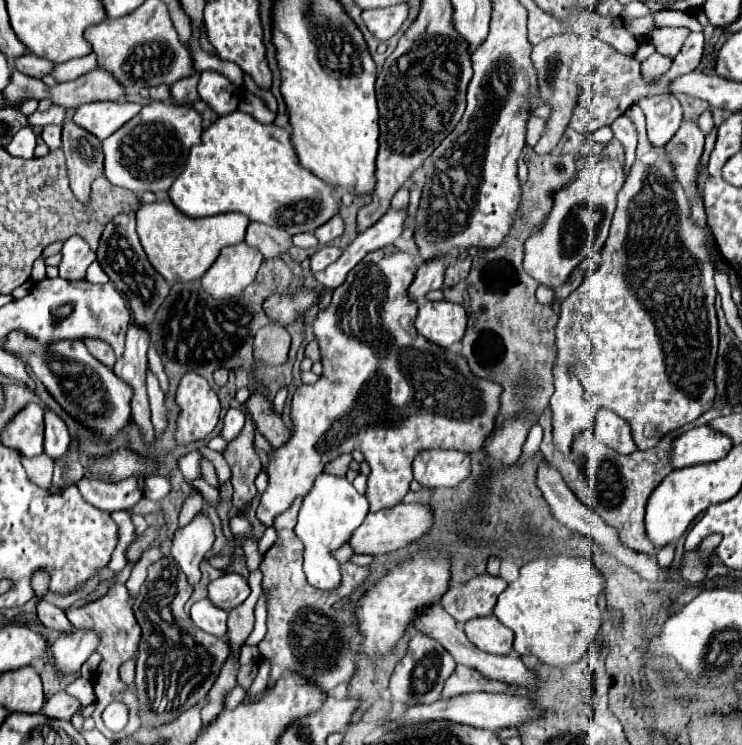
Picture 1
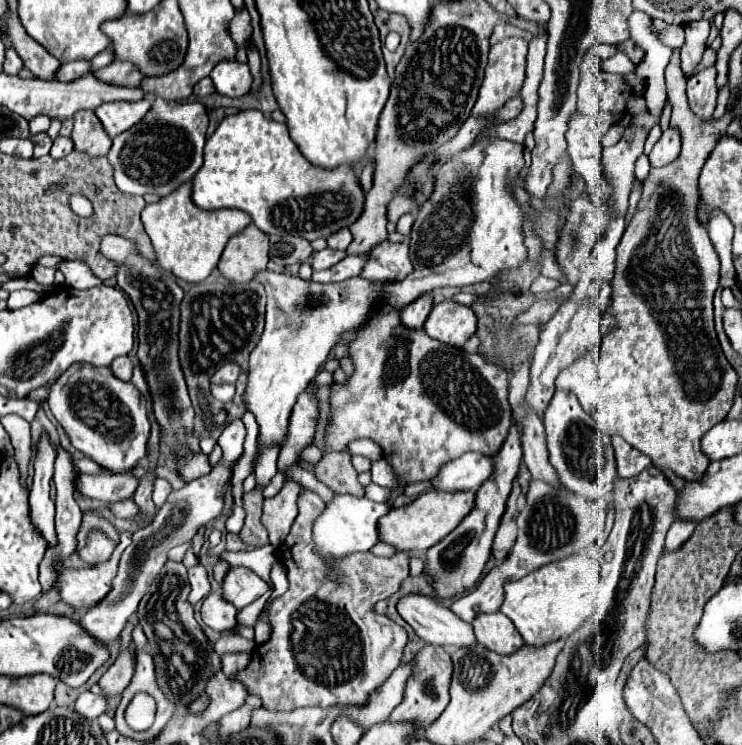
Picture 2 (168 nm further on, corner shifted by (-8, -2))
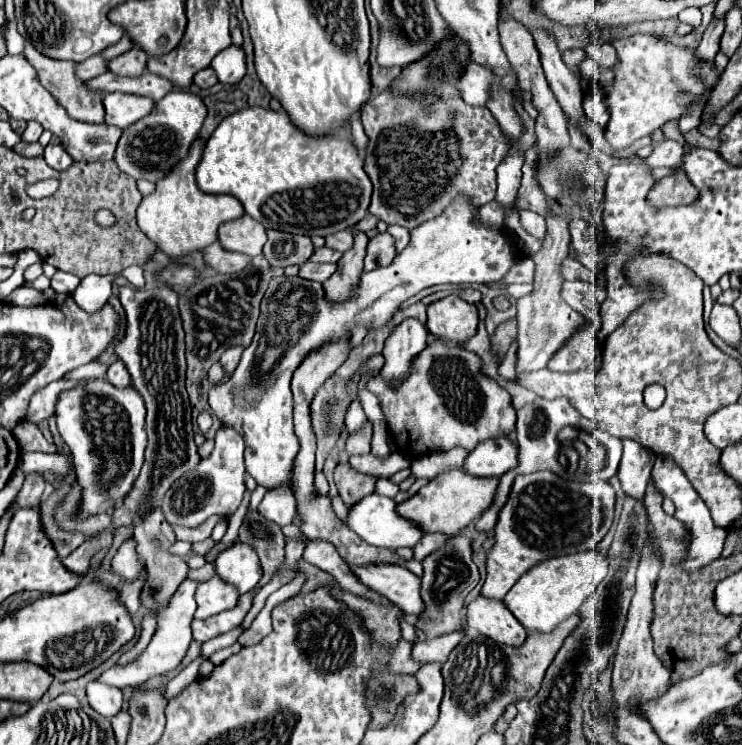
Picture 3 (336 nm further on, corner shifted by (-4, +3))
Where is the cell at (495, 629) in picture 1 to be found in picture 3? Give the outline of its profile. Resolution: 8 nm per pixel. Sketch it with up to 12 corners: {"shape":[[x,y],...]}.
{"shape":[[476,597],[468,627],[496,643],[520,647],[526,629],[502,601]]}

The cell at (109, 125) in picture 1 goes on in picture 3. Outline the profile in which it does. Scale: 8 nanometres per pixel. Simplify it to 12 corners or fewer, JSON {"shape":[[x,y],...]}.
{"shape":[[102,97],[106,123],[126,129],[154,107],[148,97]]}

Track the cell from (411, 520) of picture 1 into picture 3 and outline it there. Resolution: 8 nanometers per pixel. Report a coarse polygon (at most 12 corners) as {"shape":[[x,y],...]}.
{"shape":[[438,475],[396,513],[454,535],[494,499],[498,479]]}

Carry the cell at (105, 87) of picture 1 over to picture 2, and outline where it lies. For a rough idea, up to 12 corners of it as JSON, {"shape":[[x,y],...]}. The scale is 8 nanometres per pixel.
{"shape":[[114,60],[96,70],[94,76],[108,84],[136,88],[144,78],[132,62]]}

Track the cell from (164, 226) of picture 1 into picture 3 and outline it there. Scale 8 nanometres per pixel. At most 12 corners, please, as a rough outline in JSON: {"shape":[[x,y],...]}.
{"shape":[[200,139],[138,205],[138,227],[168,257],[218,241],[244,215],[232,195],[206,195]]}

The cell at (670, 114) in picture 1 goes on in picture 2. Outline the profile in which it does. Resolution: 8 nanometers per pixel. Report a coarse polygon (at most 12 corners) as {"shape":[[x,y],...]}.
{"shape":[[668,128],[648,160],[652,168],[680,156],[680,134]]}

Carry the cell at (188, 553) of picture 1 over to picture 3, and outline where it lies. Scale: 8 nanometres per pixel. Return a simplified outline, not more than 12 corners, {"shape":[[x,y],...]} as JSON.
{"shape":[[186,579],[146,651],[98,681],[138,687],[180,665],[192,641],[196,587]]}

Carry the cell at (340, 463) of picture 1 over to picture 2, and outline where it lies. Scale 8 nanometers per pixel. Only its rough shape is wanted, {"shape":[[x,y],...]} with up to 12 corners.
{"shape":[[330,452],[314,476],[334,494],[364,496],[348,452]]}

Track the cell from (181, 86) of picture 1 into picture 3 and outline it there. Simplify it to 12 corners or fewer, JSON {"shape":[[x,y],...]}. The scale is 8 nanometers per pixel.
{"shape":[[210,67],[194,75],[194,85],[200,89],[218,83]]}

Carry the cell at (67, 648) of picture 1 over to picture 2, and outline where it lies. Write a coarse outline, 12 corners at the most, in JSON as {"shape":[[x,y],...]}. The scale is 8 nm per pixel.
{"shape":[[230,422],[220,462],[174,490],[132,534],[112,590],[80,624],[118,638],[168,550],[222,514],[246,428]]}

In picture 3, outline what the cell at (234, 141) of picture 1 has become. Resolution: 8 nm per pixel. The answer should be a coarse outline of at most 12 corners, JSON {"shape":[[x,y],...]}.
{"shape":[[244,107],[206,141],[200,191],[266,229],[332,235],[368,211],[348,139]]}

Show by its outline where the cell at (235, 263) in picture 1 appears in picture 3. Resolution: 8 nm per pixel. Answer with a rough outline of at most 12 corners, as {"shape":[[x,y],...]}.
{"shape":[[250,215],[220,225],[226,251],[262,255],[266,229]]}

